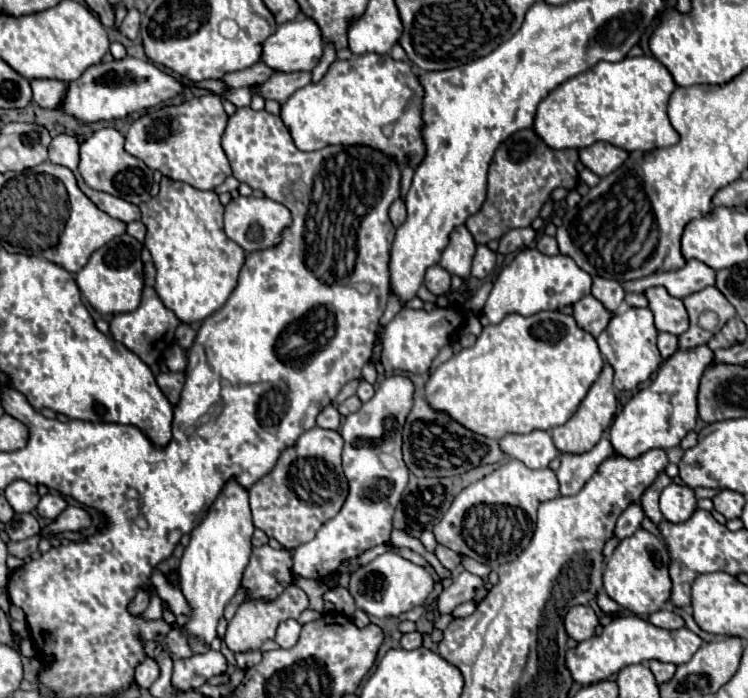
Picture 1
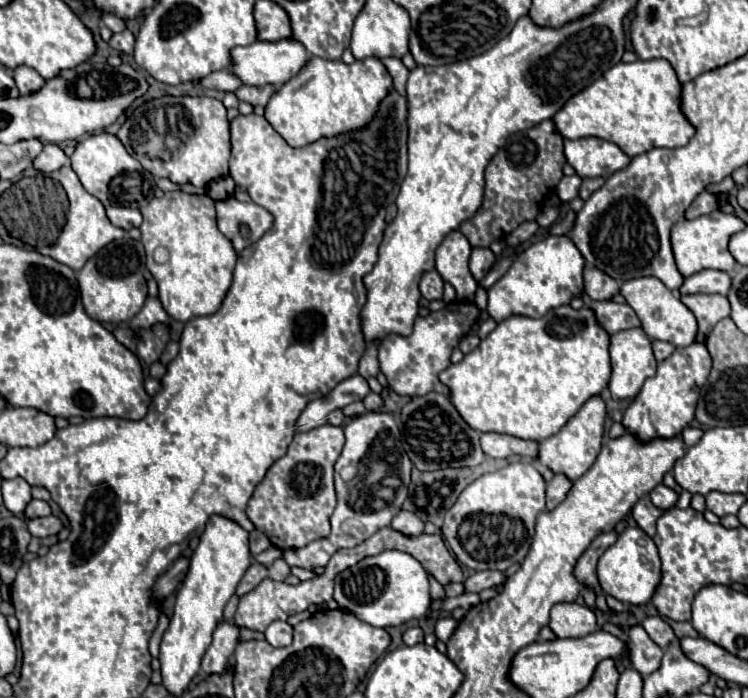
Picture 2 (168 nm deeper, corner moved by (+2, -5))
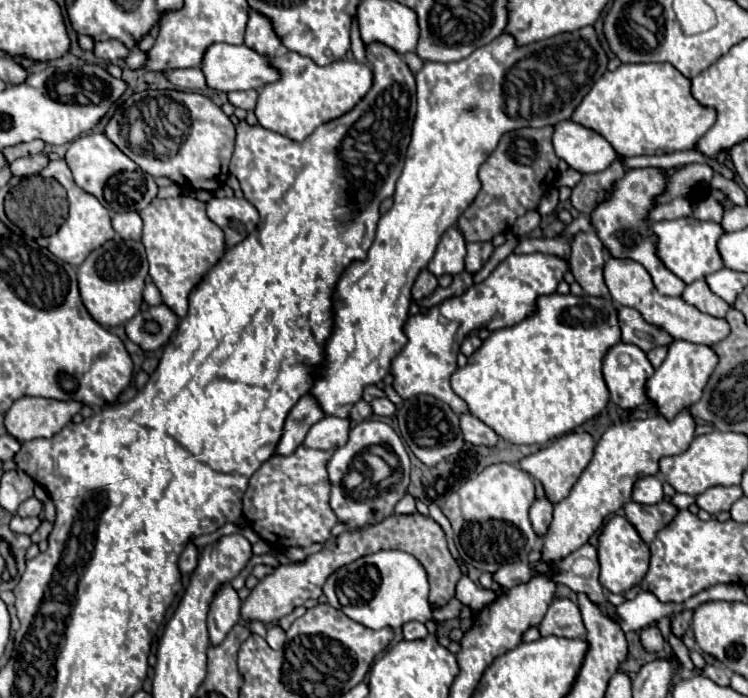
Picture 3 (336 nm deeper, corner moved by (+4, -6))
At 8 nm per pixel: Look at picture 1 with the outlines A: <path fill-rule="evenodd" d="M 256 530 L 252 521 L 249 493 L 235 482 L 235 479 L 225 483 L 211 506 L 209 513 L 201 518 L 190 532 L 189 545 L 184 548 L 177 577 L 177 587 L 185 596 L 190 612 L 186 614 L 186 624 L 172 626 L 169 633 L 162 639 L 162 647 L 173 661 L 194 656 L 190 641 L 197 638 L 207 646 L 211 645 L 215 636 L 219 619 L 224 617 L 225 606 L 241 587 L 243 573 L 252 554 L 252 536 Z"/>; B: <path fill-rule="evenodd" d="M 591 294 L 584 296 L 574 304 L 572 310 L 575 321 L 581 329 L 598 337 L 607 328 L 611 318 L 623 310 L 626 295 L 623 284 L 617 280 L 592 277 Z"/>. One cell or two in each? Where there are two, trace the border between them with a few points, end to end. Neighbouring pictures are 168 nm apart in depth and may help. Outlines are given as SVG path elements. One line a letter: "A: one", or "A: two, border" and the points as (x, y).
A: one
B: two, border (590, 294), (606, 308), (616, 312)

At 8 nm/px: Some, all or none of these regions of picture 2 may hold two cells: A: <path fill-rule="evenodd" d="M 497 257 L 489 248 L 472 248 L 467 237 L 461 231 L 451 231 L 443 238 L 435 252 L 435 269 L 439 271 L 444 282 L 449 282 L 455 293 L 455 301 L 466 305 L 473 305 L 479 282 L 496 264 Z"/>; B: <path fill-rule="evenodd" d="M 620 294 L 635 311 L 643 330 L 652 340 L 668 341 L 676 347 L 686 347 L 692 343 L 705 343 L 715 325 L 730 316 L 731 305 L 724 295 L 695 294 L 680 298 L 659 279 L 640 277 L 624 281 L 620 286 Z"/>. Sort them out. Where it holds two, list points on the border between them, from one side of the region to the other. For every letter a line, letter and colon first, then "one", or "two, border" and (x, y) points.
A: two, border (472, 248), (468, 259), (468, 269), (477, 284)
B: two, border (681, 298), (680, 300), (696, 320), (695, 341)

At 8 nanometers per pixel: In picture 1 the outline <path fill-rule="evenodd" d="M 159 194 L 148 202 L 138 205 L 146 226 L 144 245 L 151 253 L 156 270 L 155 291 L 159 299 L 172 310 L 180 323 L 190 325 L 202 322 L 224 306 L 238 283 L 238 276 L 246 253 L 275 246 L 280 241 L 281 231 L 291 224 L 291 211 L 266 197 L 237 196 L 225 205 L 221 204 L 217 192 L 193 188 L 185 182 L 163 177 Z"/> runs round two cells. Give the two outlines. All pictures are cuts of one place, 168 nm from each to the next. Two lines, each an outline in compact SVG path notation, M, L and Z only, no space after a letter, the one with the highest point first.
M163 177L160 182L159 194L138 205L142 214L140 222L147 229L144 245L151 253L151 263L156 270L154 288L161 302L175 313L180 323L190 325L192 322L202 322L220 310L236 288L246 252L225 234L224 205L217 192L198 190L185 182L167 177Z
M237 196L224 207L224 231L230 240L241 246L246 253L275 246L280 241L281 231L291 224L291 211L266 197Z

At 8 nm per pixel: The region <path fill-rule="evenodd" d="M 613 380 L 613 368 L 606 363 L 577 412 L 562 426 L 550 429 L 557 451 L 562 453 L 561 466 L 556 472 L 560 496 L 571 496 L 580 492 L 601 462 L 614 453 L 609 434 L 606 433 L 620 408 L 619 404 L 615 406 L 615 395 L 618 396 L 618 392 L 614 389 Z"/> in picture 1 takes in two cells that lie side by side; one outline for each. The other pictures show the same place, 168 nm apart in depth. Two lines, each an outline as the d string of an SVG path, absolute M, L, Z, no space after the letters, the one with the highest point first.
M606 363L596 382L594 382L591 389L585 395L585 398L583 398L577 412L565 424L562 424L562 426L556 426L550 429L551 438L553 438L553 442L559 453L585 454L585 452L592 450L602 435L606 434L607 430L609 430L620 408L619 404L615 406L615 395L618 396L618 392L614 389L613 380L613 368L611 368L609 363Z
M606 433L585 454L562 454L561 466L556 472L560 496L571 496L580 492L601 462L613 453L613 445Z

